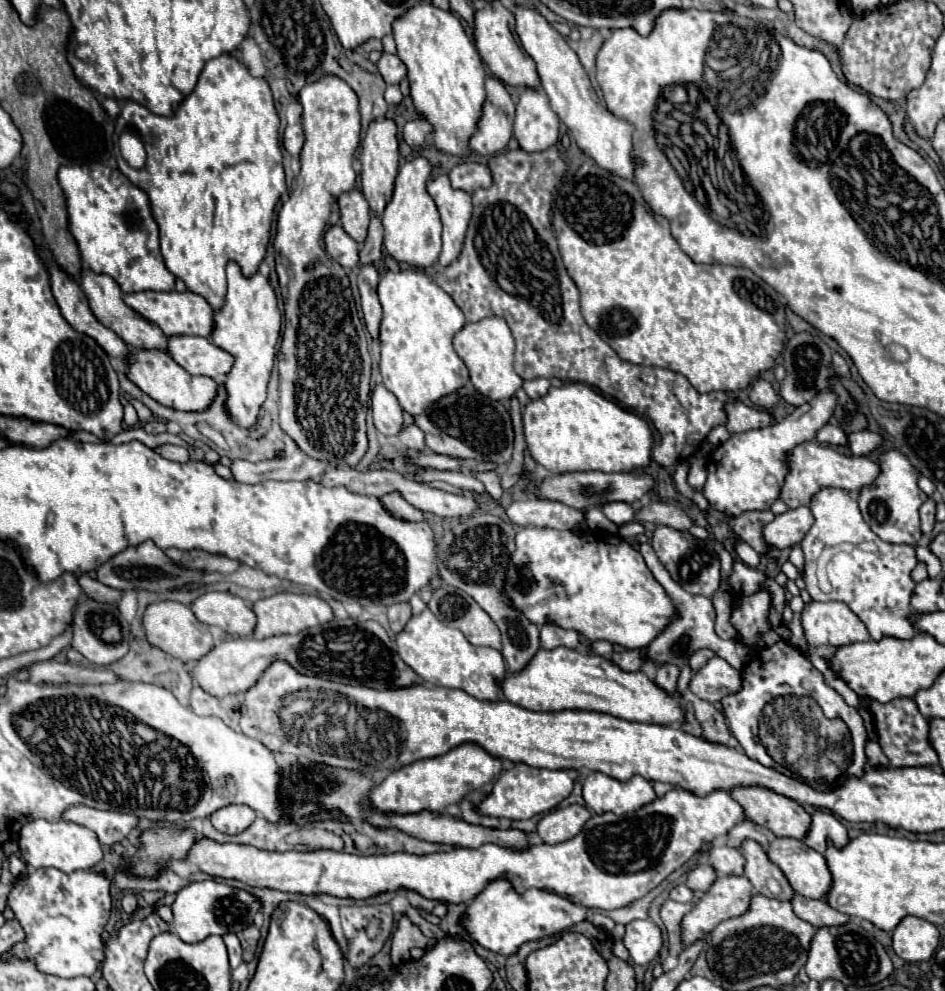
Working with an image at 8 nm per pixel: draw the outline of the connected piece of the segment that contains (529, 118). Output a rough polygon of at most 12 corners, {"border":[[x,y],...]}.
{"border":[[523,88],[515,138],[527,152],[559,140],[545,92]]}

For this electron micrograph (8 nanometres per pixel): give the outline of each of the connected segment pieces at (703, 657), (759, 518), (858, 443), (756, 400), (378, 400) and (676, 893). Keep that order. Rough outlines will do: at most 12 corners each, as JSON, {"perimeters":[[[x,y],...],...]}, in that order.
{"perimeters":[[[697,650],[691,660],[691,672],[703,668],[715,656],[713,650]],[[753,510],[729,518],[729,528],[759,556],[769,544],[763,528],[775,518],[771,510]],[[869,430],[849,432],[851,452],[867,456],[881,446],[881,436]],[[767,380],[751,386],[749,398],[763,410],[773,410],[779,394]],[[383,384],[371,392],[375,428],[395,436],[403,410]],[[685,884],[675,886],[669,898],[675,902],[693,902]]]}

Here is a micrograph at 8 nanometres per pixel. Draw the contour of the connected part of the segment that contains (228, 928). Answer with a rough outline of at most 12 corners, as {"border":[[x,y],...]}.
{"border":[[215,880],[181,888],[171,932],[193,944],[237,934],[261,902]]}

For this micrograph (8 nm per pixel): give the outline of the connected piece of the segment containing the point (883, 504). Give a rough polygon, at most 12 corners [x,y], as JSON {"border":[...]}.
{"border":[[899,450],[859,490],[869,528],[889,544],[921,540],[919,470]]}

